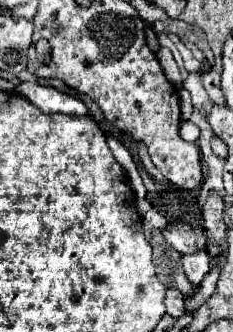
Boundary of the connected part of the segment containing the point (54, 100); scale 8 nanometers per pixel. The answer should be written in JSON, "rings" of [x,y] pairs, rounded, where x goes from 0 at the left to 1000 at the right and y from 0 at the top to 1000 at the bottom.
{"rings":[[[86,250],[69,280],[129,298],[180,340],[275,340],[275,346],[378,346],[369,316],[300,286],[275,286],[223,262],[189,262],[163,250]]]}

